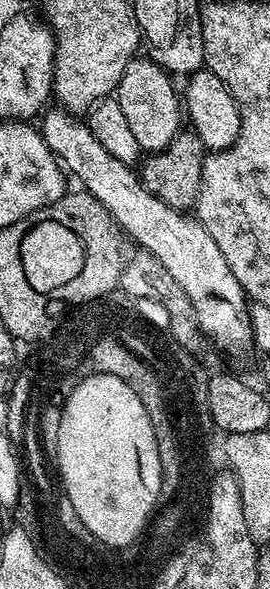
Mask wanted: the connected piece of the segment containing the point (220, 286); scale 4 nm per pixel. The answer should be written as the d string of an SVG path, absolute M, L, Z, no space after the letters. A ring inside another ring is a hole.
M58 107L45 113L41 114L40 132L51 154L78 176L77 184L111 214L118 229L124 231L125 236L127 233L141 248L147 249L166 268L168 275L172 275L181 296L190 302L197 332L202 332L216 348L226 353L249 350L254 336L248 298L240 283L236 283L228 259L224 259L220 247L216 247L216 239L212 239L212 235L208 235L205 227L193 216L172 208L154 193L149 193L141 176L131 166L112 159L112 155L104 151L89 124Z

